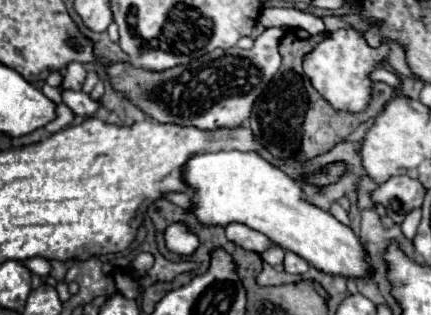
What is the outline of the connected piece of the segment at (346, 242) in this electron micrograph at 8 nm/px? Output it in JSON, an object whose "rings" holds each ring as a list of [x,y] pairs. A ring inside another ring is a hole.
{"rings":[[[239,150],[199,154],[185,164],[183,176],[193,188],[193,200],[197,204],[193,212],[199,222],[221,226],[241,222],[269,236],[273,244],[299,254],[325,274],[353,280],[373,278],[373,266],[367,262],[369,254],[353,230],[329,212],[303,200],[299,184],[259,154]]]}

